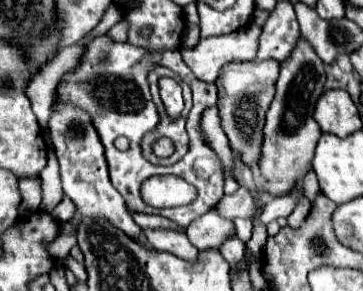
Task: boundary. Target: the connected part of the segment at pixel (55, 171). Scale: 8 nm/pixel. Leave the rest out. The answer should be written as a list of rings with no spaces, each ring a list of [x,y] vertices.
[[[49,148],[49,160],[45,170],[41,172],[41,186],[43,186],[43,202],[41,202],[41,210],[53,212],[53,208],[63,200],[63,188],[61,188],[61,180],[59,180],[59,164],[57,158],[53,154],[53,150]]]

